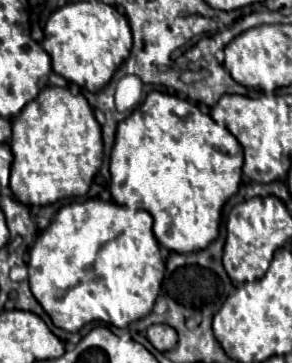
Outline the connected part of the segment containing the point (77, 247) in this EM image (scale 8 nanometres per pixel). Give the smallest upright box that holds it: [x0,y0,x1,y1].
[28,198,163,332]

